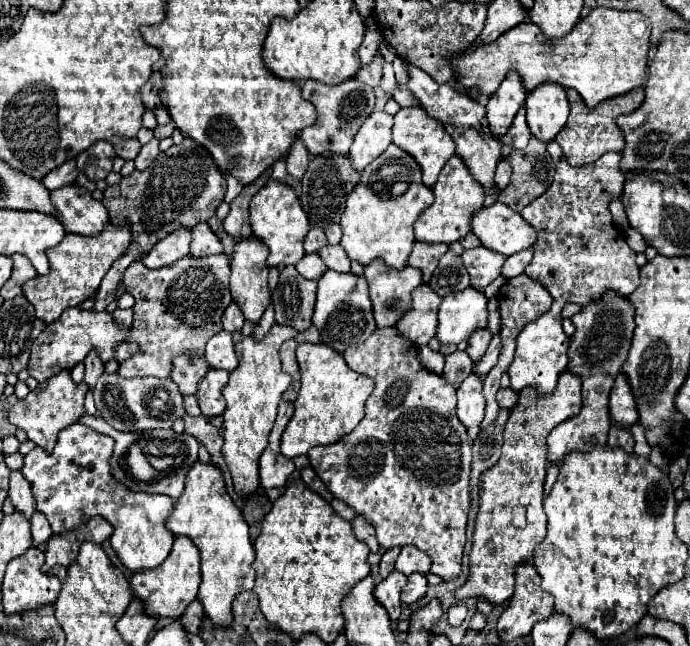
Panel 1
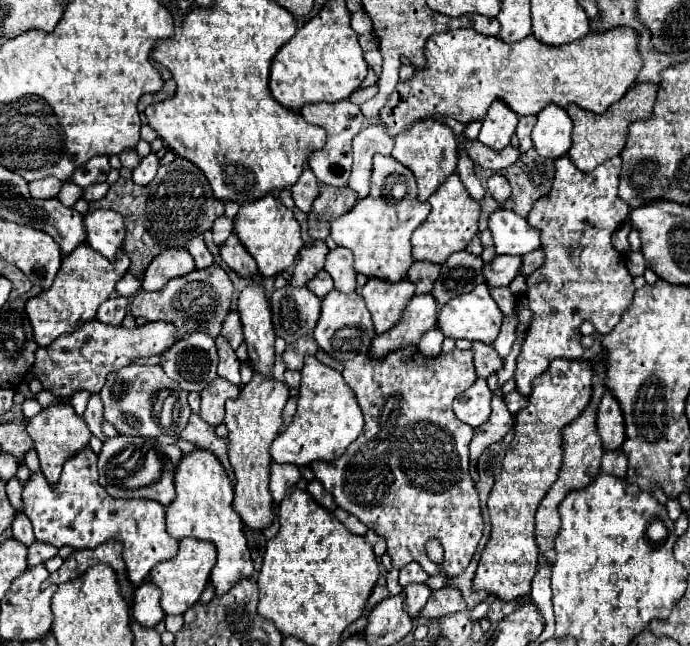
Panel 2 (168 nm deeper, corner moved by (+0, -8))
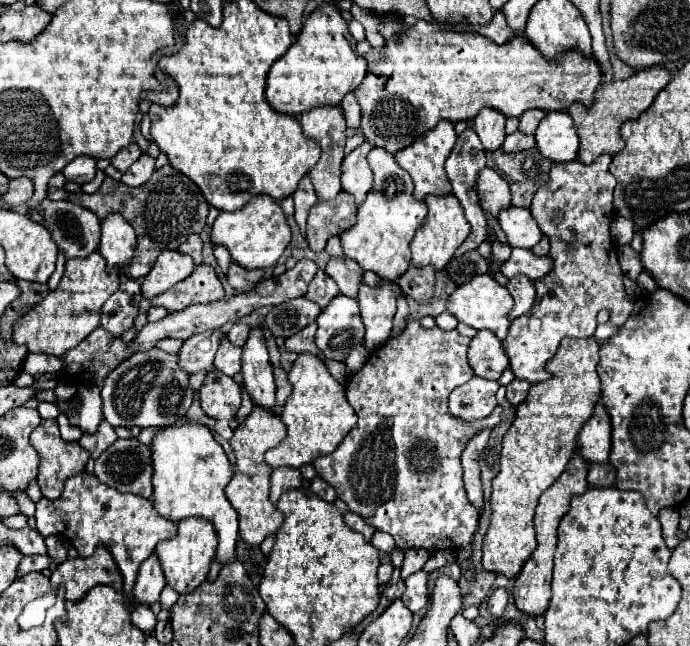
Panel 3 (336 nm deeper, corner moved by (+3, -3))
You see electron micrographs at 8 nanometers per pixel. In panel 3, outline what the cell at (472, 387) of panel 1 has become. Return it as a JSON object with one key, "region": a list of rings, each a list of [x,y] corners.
{"region":[[[472,377],[468,383],[456,387],[450,393],[448,407],[452,417],[462,419],[462,421],[476,421],[488,417],[496,403],[496,391],[498,391],[496,381],[488,381],[482,377]]]}

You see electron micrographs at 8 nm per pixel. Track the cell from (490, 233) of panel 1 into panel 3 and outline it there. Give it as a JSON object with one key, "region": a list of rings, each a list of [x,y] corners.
{"region":[[[524,207],[502,209],[498,215],[498,223],[508,237],[510,247],[532,249],[542,239],[542,231],[536,219],[532,217],[530,209],[524,209]]]}

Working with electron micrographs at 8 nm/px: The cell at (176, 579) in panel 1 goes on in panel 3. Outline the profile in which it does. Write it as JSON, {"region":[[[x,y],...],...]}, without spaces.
{"region":[[[184,519],[184,521],[178,521],[176,525],[178,525],[176,537],[164,539],[160,545],[156,545],[156,555],[162,563],[166,583],[170,587],[174,587],[178,593],[190,593],[202,581],[206,581],[206,575],[210,571],[210,563],[216,555],[218,537],[212,529],[212,523],[204,521],[204,519]]]}

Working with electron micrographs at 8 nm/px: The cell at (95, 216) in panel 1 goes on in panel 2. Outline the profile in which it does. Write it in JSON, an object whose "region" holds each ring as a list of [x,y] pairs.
{"region":[[[93,210],[85,214],[85,242],[101,252],[105,258],[115,258],[115,252],[121,248],[125,238],[125,226],[123,216],[113,210]]]}

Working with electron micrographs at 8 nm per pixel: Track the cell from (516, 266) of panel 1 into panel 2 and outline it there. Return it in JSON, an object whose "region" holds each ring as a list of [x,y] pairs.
{"region":[[[533,250],[533,252],[529,252],[529,254],[523,256],[521,274],[523,274],[523,276],[529,276],[529,274],[535,272],[541,264],[543,264],[543,252],[541,252],[541,250]]]}

